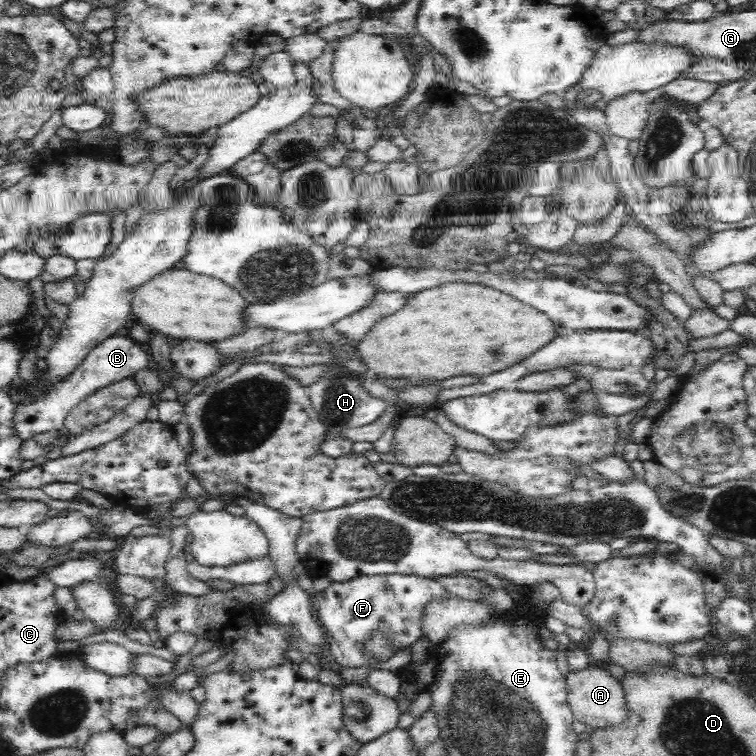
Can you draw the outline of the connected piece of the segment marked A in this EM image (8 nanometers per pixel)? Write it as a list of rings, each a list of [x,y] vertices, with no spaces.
[[[590,663],[582,672],[569,672],[565,678],[569,707],[576,722],[584,723],[592,730],[620,727],[629,719],[629,706],[620,681],[605,669]]]

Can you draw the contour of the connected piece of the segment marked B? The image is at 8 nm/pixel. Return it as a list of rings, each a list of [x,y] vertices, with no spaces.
[[[125,331],[110,336],[103,340],[97,348],[75,368],[75,371],[53,390],[48,391],[41,399],[36,399],[32,404],[15,409],[14,426],[17,435],[22,440],[33,439],[37,434],[60,430],[64,426],[64,418],[68,410],[74,408],[84,396],[96,392],[98,388],[130,378],[139,369],[147,368],[150,364],[150,353],[144,344],[131,339]]]

